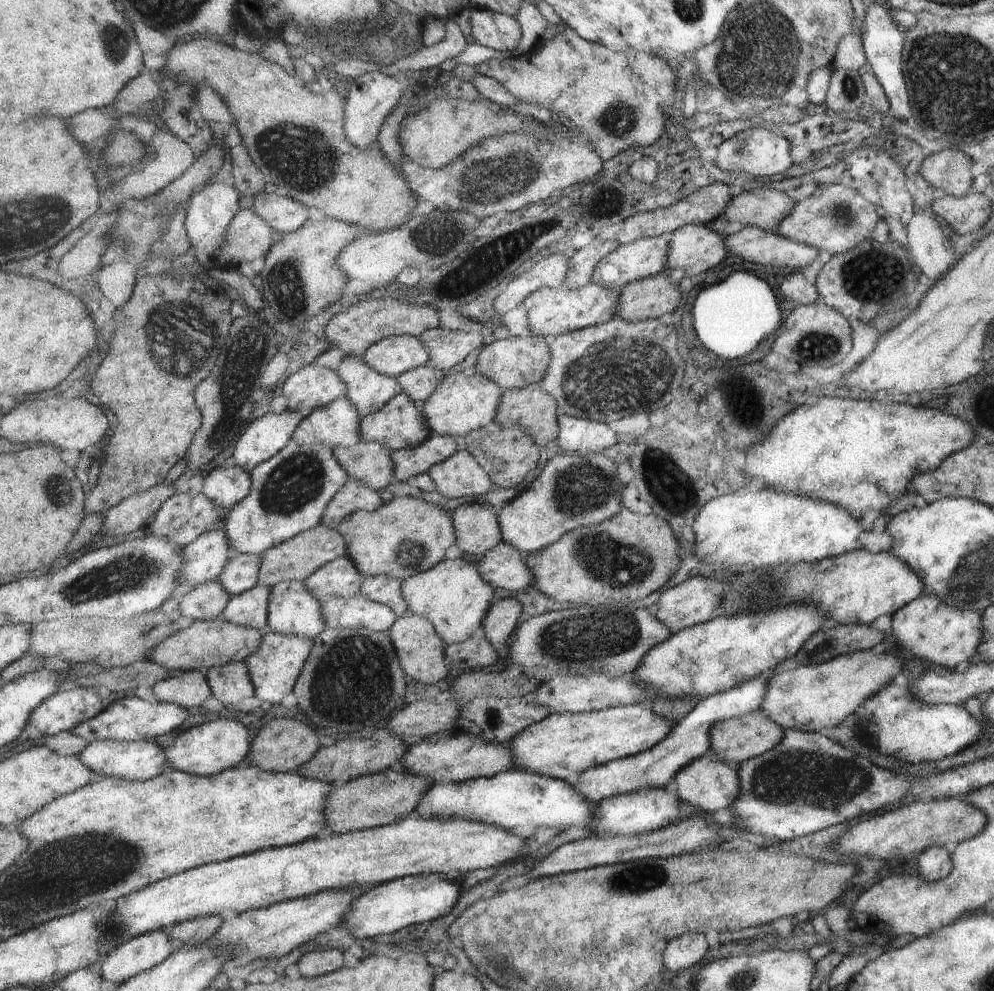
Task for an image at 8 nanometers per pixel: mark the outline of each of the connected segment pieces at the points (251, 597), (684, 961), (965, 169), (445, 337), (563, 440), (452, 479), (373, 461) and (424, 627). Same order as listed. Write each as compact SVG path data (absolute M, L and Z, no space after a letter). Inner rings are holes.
M260 584L248 592L238 596L233 595L223 618L234 624L268 631L268 616L272 592L273 587Z
M687 934L669 942L664 953L665 968L678 972L695 966L707 952L703 934Z
M947 149L926 155L919 175L929 186L943 190L945 195L964 196L972 194L973 182L970 168L972 160L959 150Z
M428 329L418 337L432 355L430 366L451 370L459 366L471 352L485 347L485 336L480 333Z
M560 415L560 434L556 440L560 452L599 452L619 442L619 436L606 423Z
M467 449L431 468L437 492L449 499L485 497L495 486L488 472Z
M363 442L353 447L337 447L337 458L351 474L351 479L363 480L367 486L382 491L396 482L393 450L381 442Z
M418 615L399 617L389 634L396 647L401 666L404 667L409 679L412 677L426 686L433 686L447 678L447 674L449 674L446 652L448 643L441 638L441 635L437 634L436 627L429 618Z

